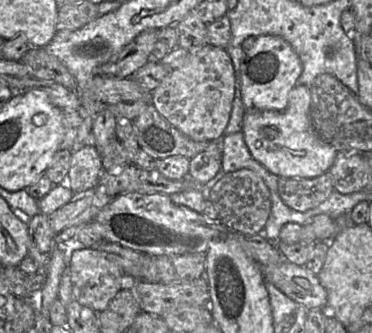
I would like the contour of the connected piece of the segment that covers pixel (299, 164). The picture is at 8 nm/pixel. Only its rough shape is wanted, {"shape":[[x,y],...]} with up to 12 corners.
{"shape":[[310,87],[284,110],[246,111],[253,158],[278,177],[329,172],[337,151],[314,130]]}

